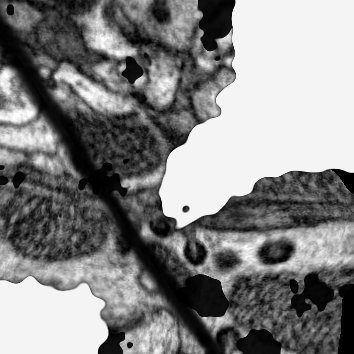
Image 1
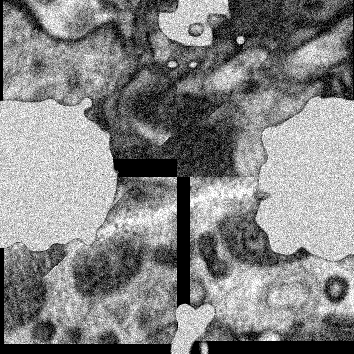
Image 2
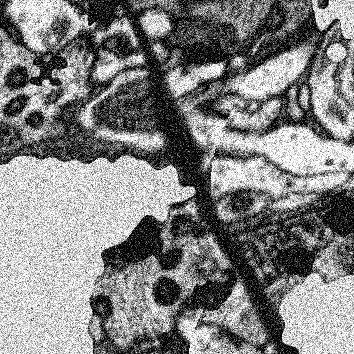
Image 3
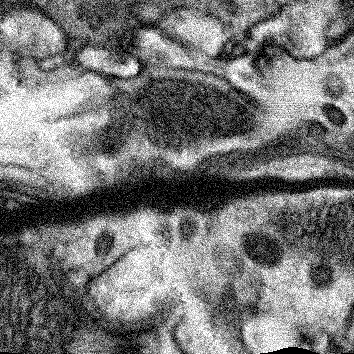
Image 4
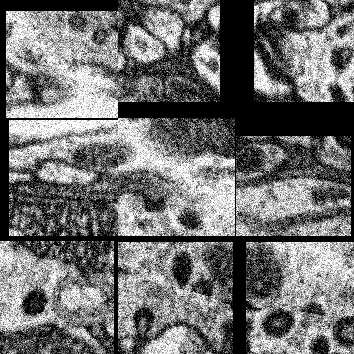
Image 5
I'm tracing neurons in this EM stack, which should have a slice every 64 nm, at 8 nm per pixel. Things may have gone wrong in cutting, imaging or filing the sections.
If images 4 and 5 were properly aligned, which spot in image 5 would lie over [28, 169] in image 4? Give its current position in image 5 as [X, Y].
[32, 173]

